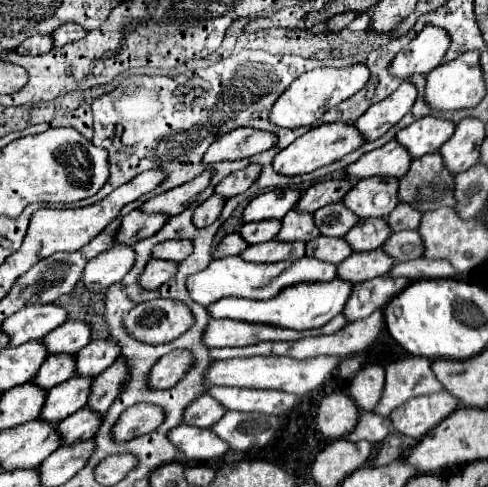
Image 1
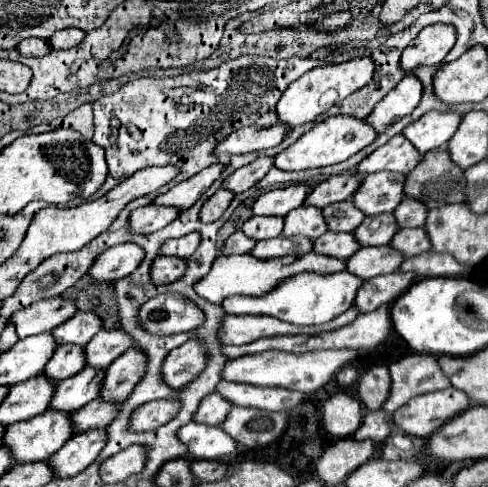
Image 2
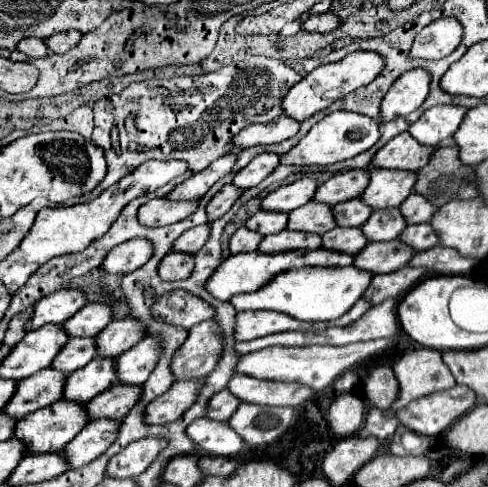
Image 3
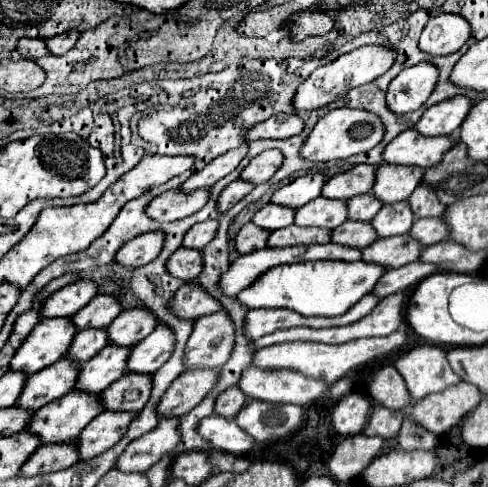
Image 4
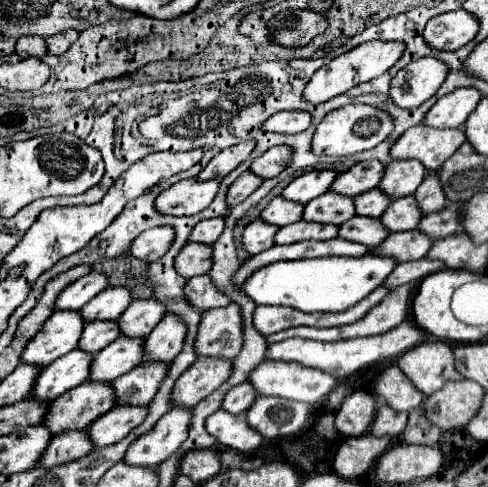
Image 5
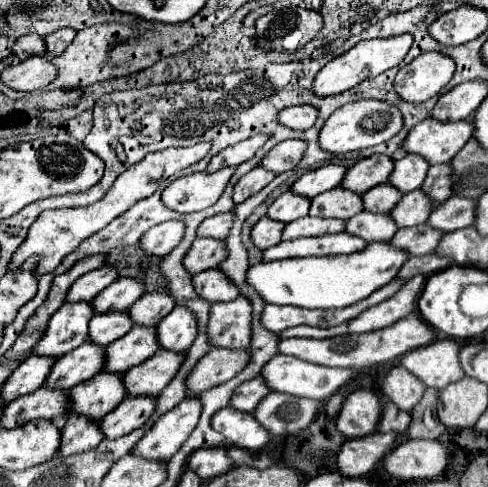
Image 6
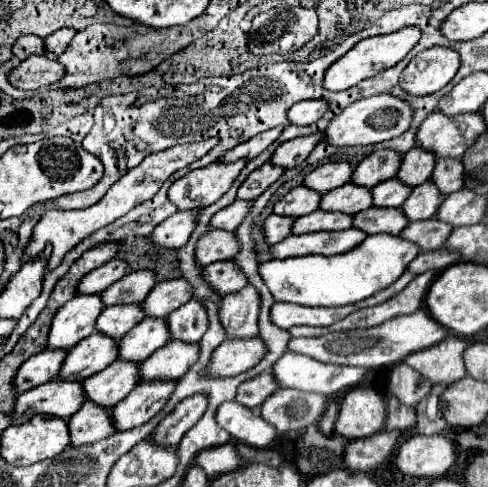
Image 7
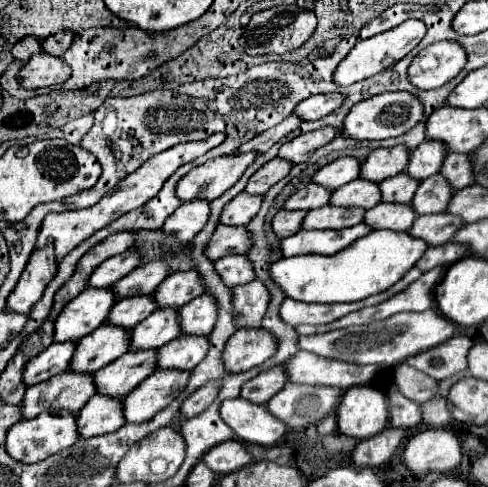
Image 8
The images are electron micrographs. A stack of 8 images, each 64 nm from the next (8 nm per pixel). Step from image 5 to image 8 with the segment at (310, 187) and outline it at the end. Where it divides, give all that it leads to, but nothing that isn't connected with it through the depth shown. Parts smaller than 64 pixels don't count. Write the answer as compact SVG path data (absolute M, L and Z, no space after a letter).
M338 158L326 166L322 166L314 176L312 176L312 182L314 184L320 184L322 188L328 188L328 190L336 190L352 180L356 180L360 174L360 162L356 158Z

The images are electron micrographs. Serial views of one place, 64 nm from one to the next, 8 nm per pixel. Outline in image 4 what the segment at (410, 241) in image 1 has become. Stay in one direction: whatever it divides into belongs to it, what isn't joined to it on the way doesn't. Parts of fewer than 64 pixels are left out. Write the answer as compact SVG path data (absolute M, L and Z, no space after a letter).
M420 218L412 224L410 232L412 238L416 238L424 248L442 242L448 236L448 228L440 218Z

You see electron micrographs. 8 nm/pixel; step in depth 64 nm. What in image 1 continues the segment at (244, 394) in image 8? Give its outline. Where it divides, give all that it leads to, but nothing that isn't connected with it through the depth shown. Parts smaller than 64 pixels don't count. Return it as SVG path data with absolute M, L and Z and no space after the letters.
M202 394L198 396L182 416L182 424L196 426L196 428L210 428L224 416L224 406L220 406L212 396Z

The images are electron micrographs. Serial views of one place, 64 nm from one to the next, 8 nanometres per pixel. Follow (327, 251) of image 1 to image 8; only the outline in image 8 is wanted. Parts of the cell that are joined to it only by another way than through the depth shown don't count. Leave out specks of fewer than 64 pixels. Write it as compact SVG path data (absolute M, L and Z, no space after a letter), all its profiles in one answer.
M380 202L376 204L376 208L366 210L364 214L364 224L368 224L372 230L396 230L396 232L406 232L416 214L412 212L412 208L408 208L410 204L388 204L388 202Z

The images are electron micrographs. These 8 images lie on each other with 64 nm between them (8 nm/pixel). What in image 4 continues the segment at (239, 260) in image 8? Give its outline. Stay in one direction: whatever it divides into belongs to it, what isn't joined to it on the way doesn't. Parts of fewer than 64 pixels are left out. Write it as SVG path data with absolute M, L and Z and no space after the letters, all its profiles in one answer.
M184 284L178 288L176 296L172 298L172 304L168 304L170 312L174 316L180 316L180 320L192 320L196 322L200 316L208 316L212 312L222 310L220 302L210 298L198 284Z

